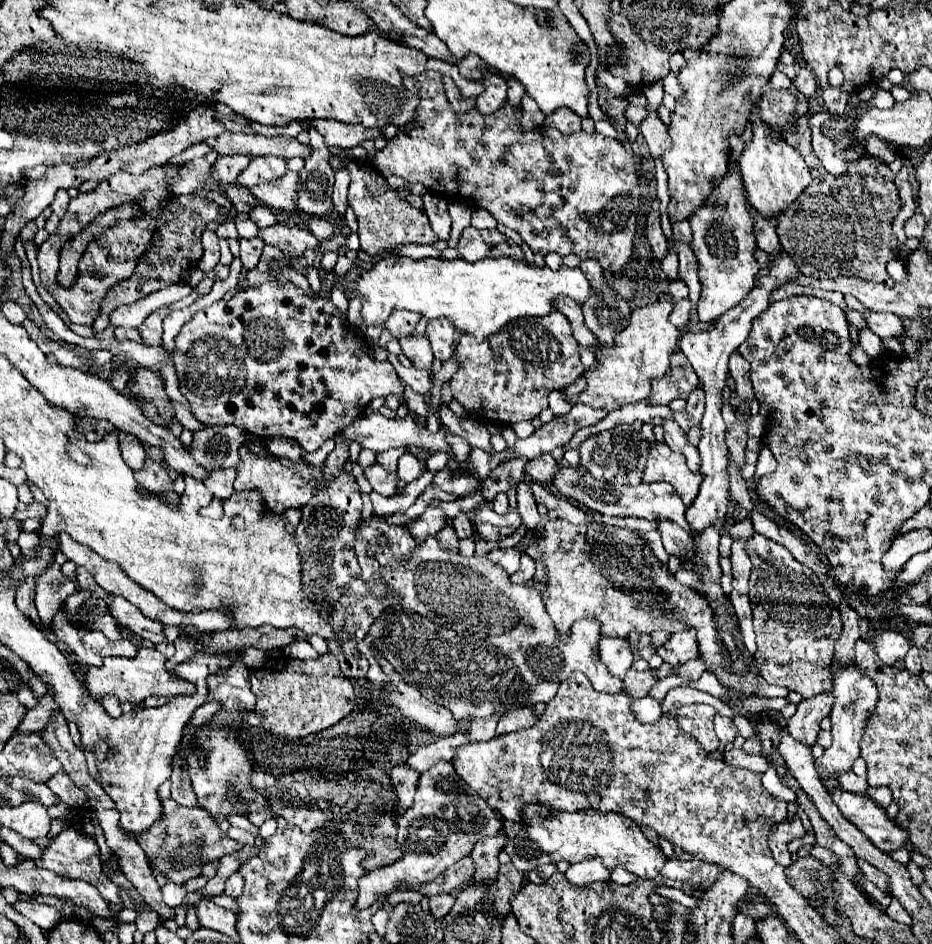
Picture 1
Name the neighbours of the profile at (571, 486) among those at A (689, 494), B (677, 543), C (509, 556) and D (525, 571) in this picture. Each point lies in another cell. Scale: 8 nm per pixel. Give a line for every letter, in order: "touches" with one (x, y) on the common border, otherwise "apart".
A: touches (671, 485)
B: touches (676, 524)
C: apart
D: apart

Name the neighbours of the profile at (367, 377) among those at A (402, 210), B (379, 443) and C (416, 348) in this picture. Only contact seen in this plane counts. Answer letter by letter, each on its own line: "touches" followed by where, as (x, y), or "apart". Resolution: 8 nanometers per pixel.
A: apart
B: touches (350, 423)
C: apart

